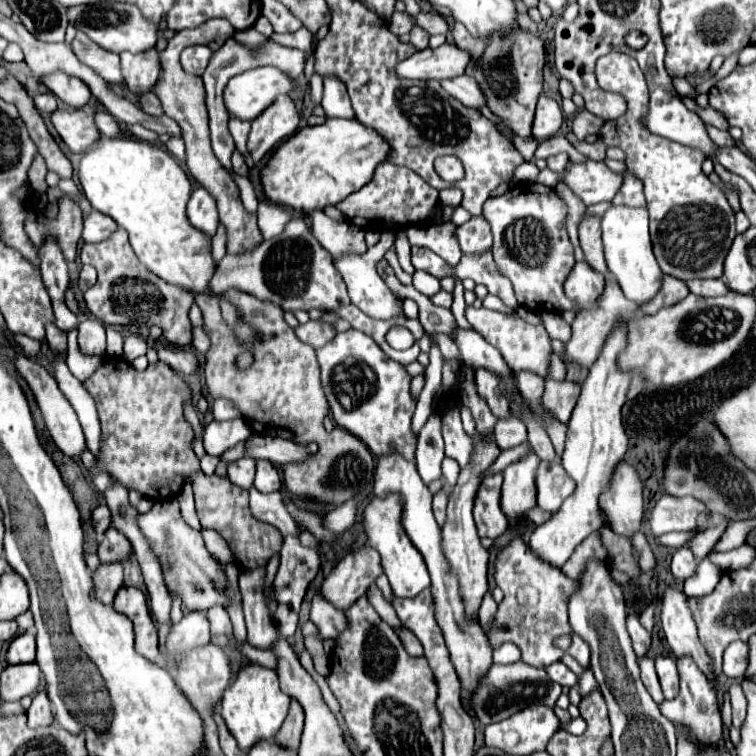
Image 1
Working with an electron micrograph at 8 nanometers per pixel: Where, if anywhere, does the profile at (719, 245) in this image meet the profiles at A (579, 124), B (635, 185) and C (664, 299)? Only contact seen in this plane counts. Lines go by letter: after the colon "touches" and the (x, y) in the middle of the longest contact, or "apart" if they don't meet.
A: touches (577, 136)
B: touches (642, 185)
C: touches (675, 277)

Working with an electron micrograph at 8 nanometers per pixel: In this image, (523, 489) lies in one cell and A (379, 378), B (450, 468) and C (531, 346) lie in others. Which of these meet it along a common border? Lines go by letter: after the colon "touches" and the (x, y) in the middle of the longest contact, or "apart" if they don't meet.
A: apart
B: apart
C: apart

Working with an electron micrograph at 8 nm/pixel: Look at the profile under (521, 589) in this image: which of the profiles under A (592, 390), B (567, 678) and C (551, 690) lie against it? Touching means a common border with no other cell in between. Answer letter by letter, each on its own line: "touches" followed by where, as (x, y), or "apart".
A: touches (540, 558)
B: touches (552, 663)
C: touches (532, 665)

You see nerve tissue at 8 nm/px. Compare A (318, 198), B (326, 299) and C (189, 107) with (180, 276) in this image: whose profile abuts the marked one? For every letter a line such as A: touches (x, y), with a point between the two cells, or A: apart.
A: apart
B: touches (210, 283)
C: touches (188, 172)

